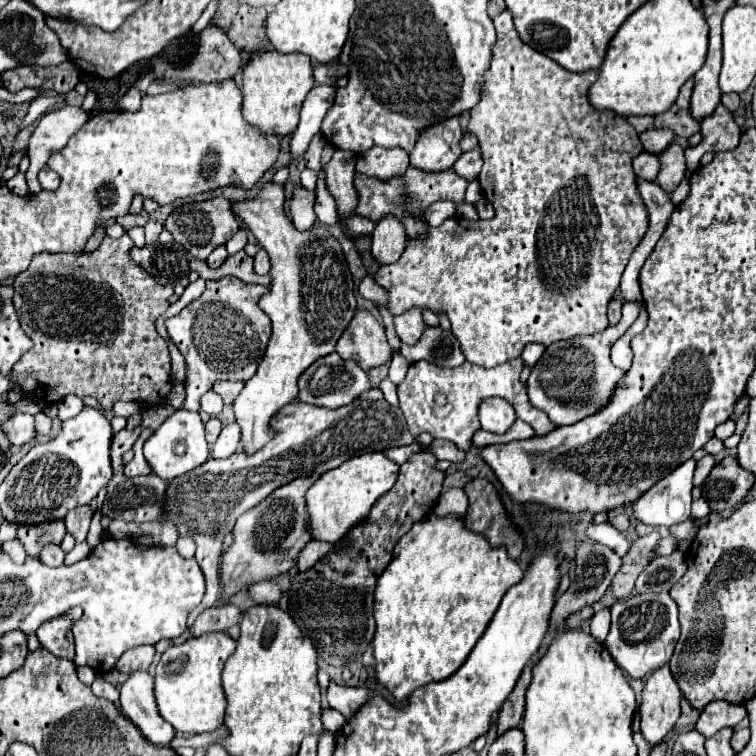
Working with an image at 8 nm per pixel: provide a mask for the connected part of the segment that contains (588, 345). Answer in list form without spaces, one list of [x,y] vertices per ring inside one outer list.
[[[641,299],[625,301],[623,317],[615,327],[607,327],[603,333],[595,333],[589,337],[575,337],[569,341],[549,345],[543,357],[531,369],[531,375],[527,379],[527,395],[531,399],[531,405],[545,411],[557,427],[577,423],[583,417],[589,417],[597,413],[603,405],[607,405],[617,381],[625,375],[625,371],[617,369],[611,363],[609,357],[611,345],[627,331],[627,327],[631,327],[631,323],[639,317],[641,309],[643,309]]]

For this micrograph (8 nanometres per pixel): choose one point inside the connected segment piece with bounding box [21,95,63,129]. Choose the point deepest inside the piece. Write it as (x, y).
(43, 103)

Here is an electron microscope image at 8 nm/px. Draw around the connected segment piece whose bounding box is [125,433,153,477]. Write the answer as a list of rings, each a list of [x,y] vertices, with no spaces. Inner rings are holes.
[[[143,433],[139,439],[137,439],[137,443],[133,445],[133,453],[135,453],[135,457],[125,465],[125,475],[127,477],[137,477],[137,475],[151,475],[153,471],[151,471],[151,467],[147,467],[147,461],[145,461],[145,457],[143,457],[143,443],[145,443],[145,439],[147,439],[147,433]]]

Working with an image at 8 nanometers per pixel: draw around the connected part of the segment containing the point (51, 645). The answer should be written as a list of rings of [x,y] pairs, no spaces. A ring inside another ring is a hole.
[[[77,606],[70,609],[65,615],[59,617],[59,619],[43,623],[35,631],[41,647],[47,649],[47,651],[51,651],[57,657],[73,659],[75,651],[73,651],[73,633],[71,633],[71,627],[82,615],[82,608]]]

